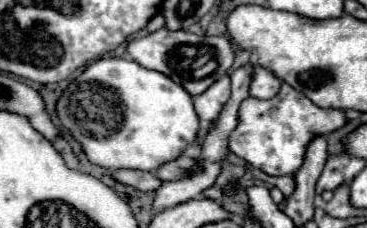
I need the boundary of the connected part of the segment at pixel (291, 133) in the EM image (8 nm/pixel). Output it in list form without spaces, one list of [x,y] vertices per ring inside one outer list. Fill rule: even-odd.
[[[283,82],[277,96],[271,100],[245,98],[239,106],[239,126],[231,132],[229,150],[263,170],[269,176],[291,176],[303,164],[305,146],[317,134],[329,134],[347,122],[343,110],[319,108],[307,96]]]

